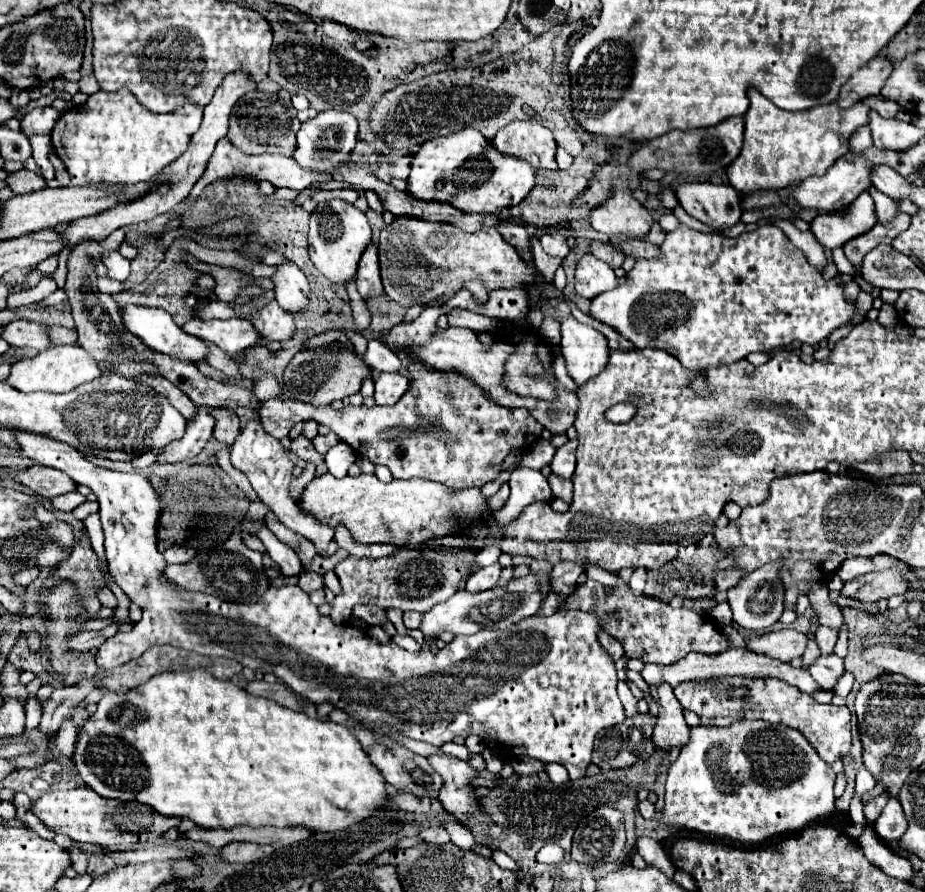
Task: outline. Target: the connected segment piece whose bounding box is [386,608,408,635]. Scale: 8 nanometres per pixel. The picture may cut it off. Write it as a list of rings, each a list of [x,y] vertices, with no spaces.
[[[390,608],[386,610],[387,617],[391,623],[395,626],[397,632],[401,635],[407,635],[408,630],[403,623],[403,612],[399,609]]]

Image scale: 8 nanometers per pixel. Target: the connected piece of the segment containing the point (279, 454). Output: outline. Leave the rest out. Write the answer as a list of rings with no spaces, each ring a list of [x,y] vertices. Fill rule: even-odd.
[[[260,418],[258,420],[248,420],[244,424],[244,428],[240,428],[240,434],[232,446],[232,454],[230,454],[230,460],[232,460],[232,466],[242,470],[252,488],[256,490],[258,498],[276,514],[276,518],[292,532],[298,532],[302,536],[306,536],[314,546],[316,546],[316,552],[318,556],[324,556],[330,540],[334,538],[334,530],[322,522],[318,522],[316,518],[312,518],[310,514],[306,514],[300,504],[290,496],[290,480],[292,480],[292,460],[288,458],[288,452],[284,450],[284,446],[280,444],[280,440],[276,440],[274,436],[266,434],[264,428],[262,428],[262,422]]]

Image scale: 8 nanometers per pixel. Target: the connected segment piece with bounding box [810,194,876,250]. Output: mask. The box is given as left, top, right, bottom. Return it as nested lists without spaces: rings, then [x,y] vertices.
[[[862,194],[856,202],[850,204],[848,212],[816,216],[810,222],[810,230],[822,246],[834,250],[836,246],[844,246],[844,242],[848,242],[850,238],[868,232],[874,224],[874,202],[868,194]]]

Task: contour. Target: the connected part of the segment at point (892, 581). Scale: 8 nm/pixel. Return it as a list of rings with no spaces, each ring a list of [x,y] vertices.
[[[888,568],[880,572],[862,574],[856,580],[846,582],[842,588],[842,594],[864,602],[874,602],[874,600],[890,598],[894,594],[904,594],[906,590],[908,590],[908,584],[904,582],[904,576],[900,574],[900,570]]]

